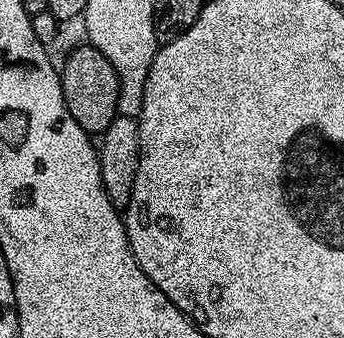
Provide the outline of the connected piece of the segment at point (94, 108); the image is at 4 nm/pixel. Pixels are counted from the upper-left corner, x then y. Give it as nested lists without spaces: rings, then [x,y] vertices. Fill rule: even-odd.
[[[83,45],[71,49],[70,56],[60,63],[60,74],[64,105],[68,105],[68,113],[76,117],[76,125],[80,125],[80,129],[84,129],[87,135],[101,136],[108,125],[112,125],[112,121],[119,116],[116,69],[112,69],[108,57],[104,57],[100,49]]]

